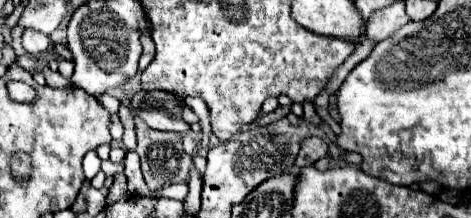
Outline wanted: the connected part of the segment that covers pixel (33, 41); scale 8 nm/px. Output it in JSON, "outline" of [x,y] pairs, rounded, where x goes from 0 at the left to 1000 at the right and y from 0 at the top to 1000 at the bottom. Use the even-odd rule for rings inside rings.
{"outline":[[[53,138],[49,147],[49,220],[62,239],[62,248],[83,248],[83,239],[96,239],[104,211],[104,165],[96,165],[91,147],[79,147],[79,138]]]}

